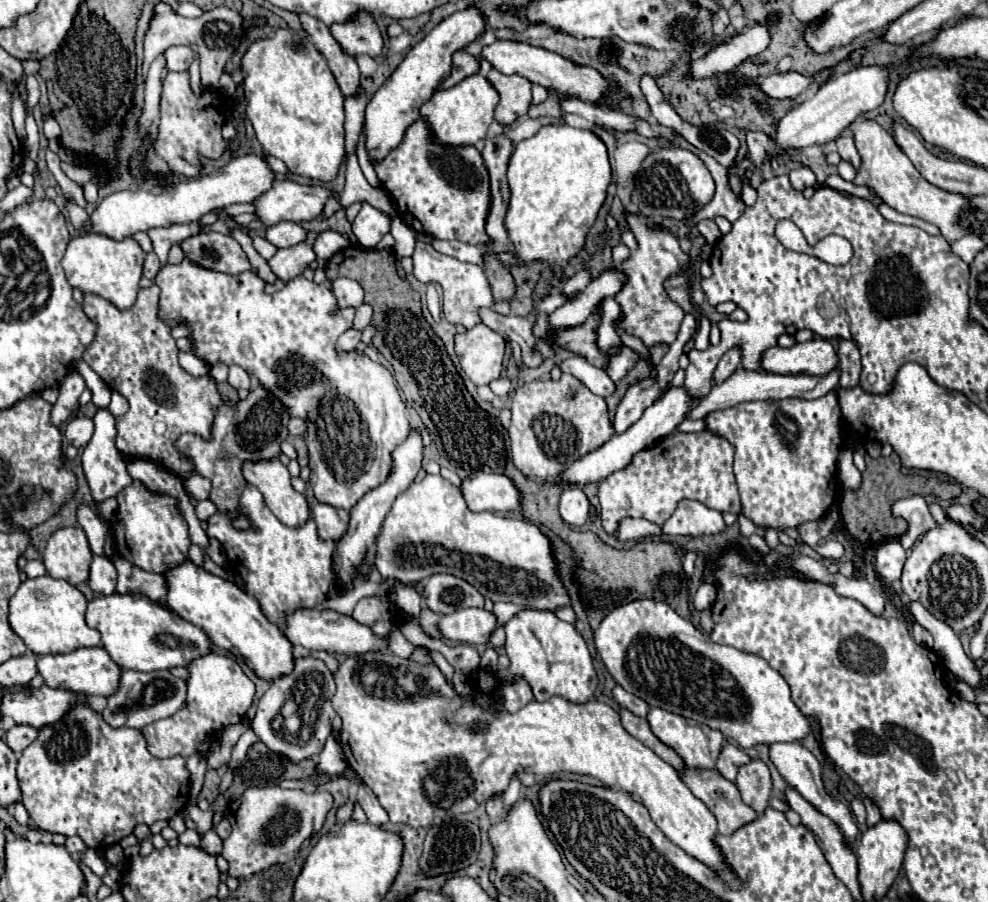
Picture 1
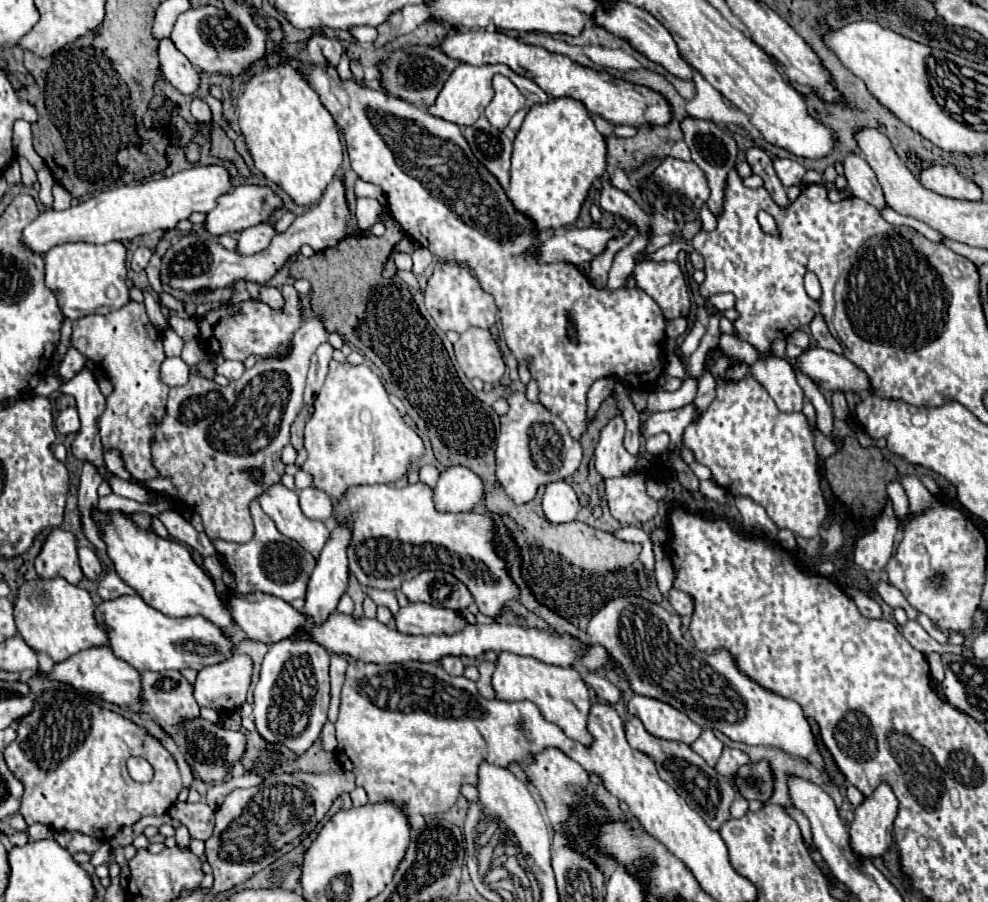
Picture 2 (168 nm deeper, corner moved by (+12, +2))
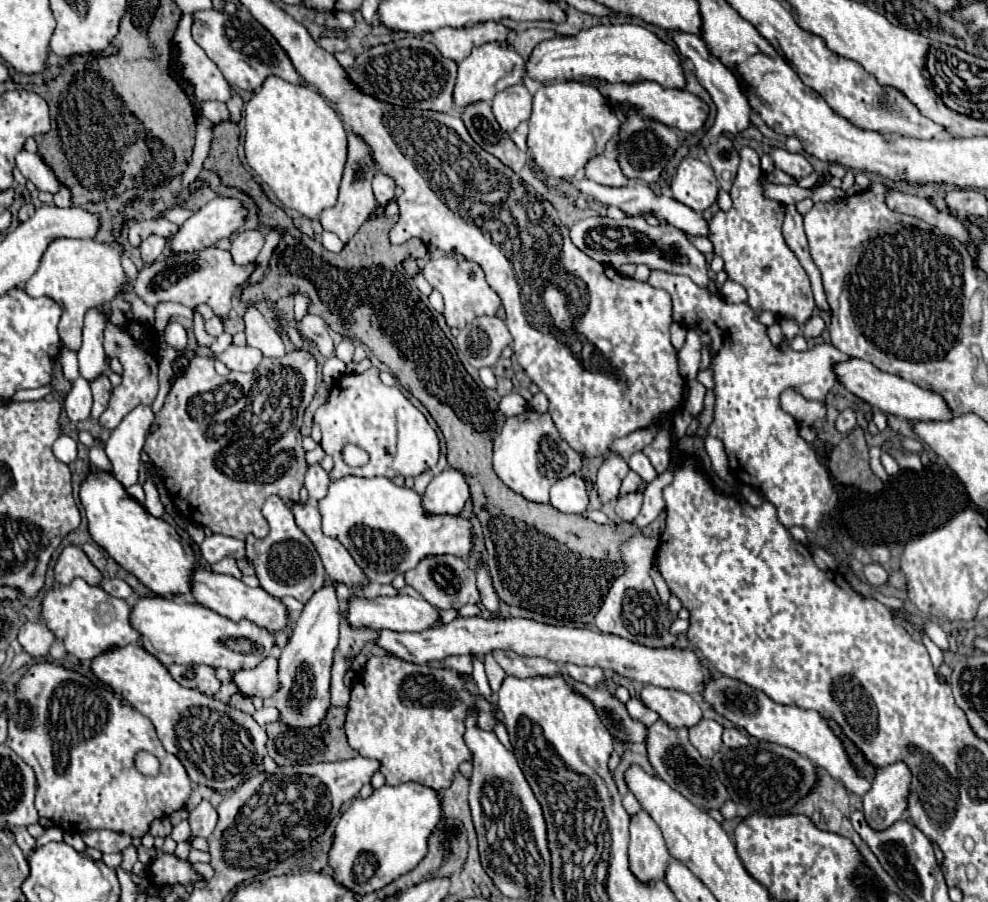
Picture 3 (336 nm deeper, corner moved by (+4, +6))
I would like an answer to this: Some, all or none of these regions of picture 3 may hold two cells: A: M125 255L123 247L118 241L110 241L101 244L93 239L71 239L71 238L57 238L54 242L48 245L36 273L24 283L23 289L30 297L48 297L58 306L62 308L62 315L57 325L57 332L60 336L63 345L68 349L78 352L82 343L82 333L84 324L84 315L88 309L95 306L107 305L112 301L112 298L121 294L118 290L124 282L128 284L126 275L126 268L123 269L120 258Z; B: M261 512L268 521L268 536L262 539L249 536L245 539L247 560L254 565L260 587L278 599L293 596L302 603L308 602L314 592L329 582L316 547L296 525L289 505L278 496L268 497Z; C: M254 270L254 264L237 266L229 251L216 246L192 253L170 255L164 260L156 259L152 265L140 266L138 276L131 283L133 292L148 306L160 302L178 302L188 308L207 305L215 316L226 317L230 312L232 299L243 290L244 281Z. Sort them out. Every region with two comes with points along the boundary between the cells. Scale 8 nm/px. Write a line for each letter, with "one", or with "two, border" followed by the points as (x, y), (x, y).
A: one
B: one
C: one

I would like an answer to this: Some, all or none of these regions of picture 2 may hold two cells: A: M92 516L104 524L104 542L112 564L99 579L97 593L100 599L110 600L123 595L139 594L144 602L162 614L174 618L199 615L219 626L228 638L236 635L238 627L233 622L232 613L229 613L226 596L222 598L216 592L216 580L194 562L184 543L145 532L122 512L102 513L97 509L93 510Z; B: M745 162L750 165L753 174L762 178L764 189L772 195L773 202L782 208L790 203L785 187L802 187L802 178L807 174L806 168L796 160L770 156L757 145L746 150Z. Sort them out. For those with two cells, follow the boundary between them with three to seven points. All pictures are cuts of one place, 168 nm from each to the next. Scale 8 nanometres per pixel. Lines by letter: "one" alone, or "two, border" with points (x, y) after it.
A: two, border (112, 564), (115, 571), (137, 593)
B: two, border (772, 156), (773, 169), (777, 178), (785, 186)

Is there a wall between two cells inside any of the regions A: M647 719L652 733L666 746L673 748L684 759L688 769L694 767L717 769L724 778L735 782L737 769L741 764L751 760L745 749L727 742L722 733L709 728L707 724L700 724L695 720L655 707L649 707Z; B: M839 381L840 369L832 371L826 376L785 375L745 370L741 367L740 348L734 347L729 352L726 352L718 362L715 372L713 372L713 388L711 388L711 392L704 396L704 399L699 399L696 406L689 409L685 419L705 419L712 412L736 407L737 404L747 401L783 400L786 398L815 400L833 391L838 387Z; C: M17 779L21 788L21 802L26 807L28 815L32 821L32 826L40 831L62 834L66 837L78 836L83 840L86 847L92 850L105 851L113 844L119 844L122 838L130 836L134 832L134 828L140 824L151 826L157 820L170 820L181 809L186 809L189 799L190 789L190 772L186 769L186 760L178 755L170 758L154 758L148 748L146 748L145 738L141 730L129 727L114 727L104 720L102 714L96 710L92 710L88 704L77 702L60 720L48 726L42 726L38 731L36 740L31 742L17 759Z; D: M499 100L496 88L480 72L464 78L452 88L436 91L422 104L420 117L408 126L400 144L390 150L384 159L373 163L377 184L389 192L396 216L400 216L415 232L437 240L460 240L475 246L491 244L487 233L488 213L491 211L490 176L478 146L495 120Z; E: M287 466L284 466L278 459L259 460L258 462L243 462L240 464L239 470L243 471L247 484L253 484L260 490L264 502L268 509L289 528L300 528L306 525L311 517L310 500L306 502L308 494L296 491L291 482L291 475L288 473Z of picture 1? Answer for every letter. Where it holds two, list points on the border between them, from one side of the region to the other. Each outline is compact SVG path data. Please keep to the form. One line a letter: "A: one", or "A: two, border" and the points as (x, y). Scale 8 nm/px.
A: two, border (726, 740), (716, 756), (715, 768)
B: two, border (740, 367), (723, 381), (713, 385)
C: one
D: two, border (420, 117), (427, 121), (432, 137), (436, 141), (451, 145), (467, 143), (477, 147)
E: one

